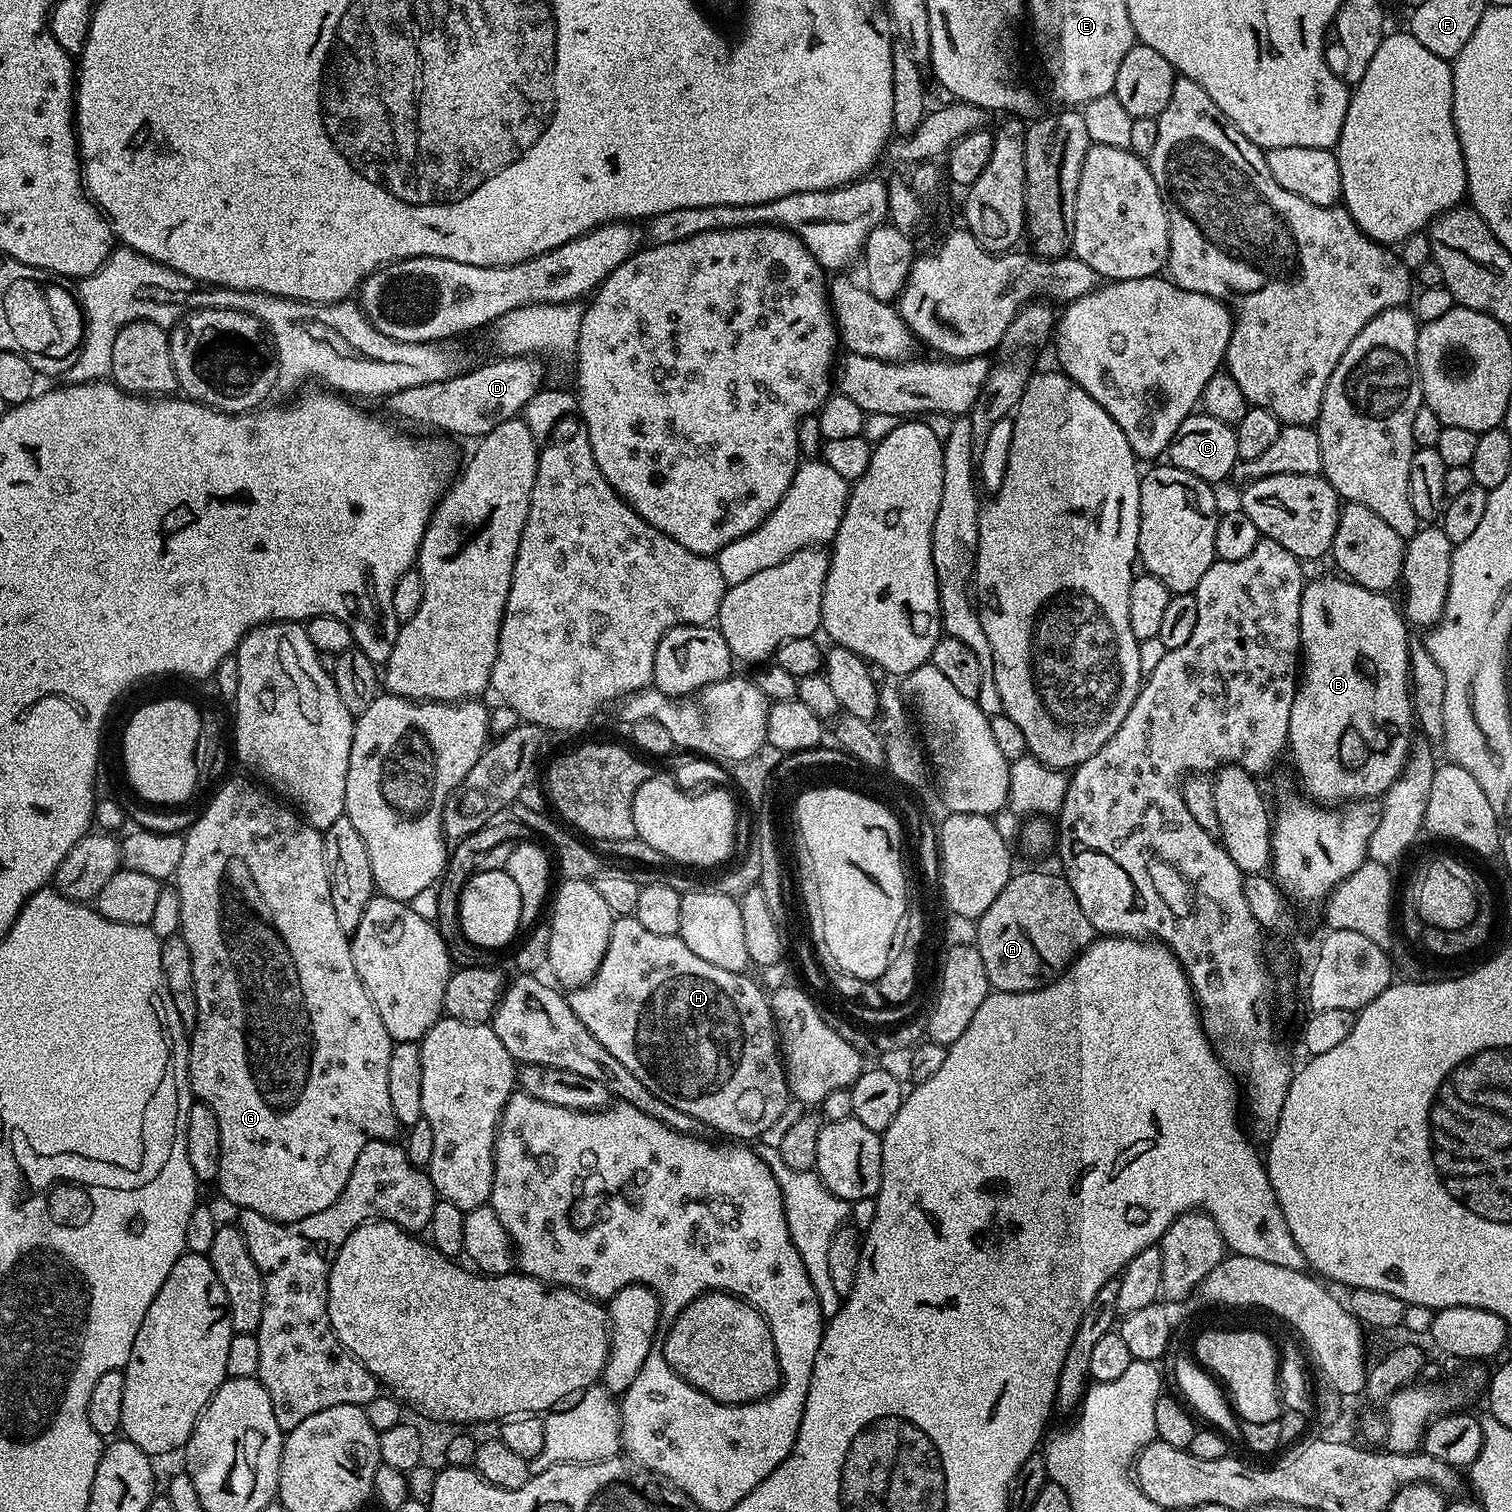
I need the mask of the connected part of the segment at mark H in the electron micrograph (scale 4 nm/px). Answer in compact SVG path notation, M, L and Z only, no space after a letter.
M635 915L616 916L612 922L612 933L610 942L606 946L606 952L598 970L592 975L592 979L586 984L581 984L579 988L571 989L566 996L567 1002L578 1014L582 1026L594 1034L597 1042L607 1050L642 1086L649 1092L654 1093L662 1102L670 1106L678 1106L678 1110L686 1110L694 1118L700 1120L701 1125L717 1128L720 1132L725 1132L725 1137L735 1138L740 1142L752 1142L763 1137L767 1128L772 1128L784 1116L784 1111L790 1105L790 1093L788 1091L788 1077L784 1075L784 1065L782 1057L778 1051L778 1037L776 1035L776 1022L772 1019L772 1006L769 997L764 996L764 992L748 977L744 972L731 972L722 970L722 966L714 966L706 962L706 958L698 958L686 942L682 942L679 935L667 936L666 934L650 934L638 922Z

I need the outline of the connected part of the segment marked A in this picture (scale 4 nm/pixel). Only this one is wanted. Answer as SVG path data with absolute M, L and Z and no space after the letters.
M1017 871L1008 885L994 898L990 910L975 921L974 946L982 954L982 966L986 966L986 978L997 992L1033 992L1036 988L1056 979L1073 959L1080 955L1094 939L1090 918L1082 914L1078 898L1063 875L1051 876L1048 872Z

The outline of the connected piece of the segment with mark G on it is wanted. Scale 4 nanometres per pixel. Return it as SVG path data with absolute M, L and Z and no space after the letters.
M248 780L226 781L213 794L204 813L191 821L184 836L182 862L178 862L174 877L174 887L182 902L180 932L186 946L190 946L198 1002L196 1027L191 1029L188 1046L188 1081L193 1097L201 1104L208 1104L218 1118L218 1138L222 1142L218 1177L220 1192L230 1203L236 1204L237 1209L258 1210L258 1214L279 1224L298 1222L302 1218L310 1218L310 1214L318 1214L318 1210L326 1210L326 1206L333 1204L338 1194L342 1194L350 1178L350 1170L354 1170L354 1162L358 1162L358 1154L362 1154L362 1146L366 1146L369 1140L395 1141L398 1131L386 1083L386 1066L390 1066L390 1050L394 1041L386 1026L382 1026L382 1018L366 986L358 978L349 933L338 926L338 917L334 914L330 898L324 837L321 829L308 823L299 811L284 804L279 804L270 793L255 788Z

